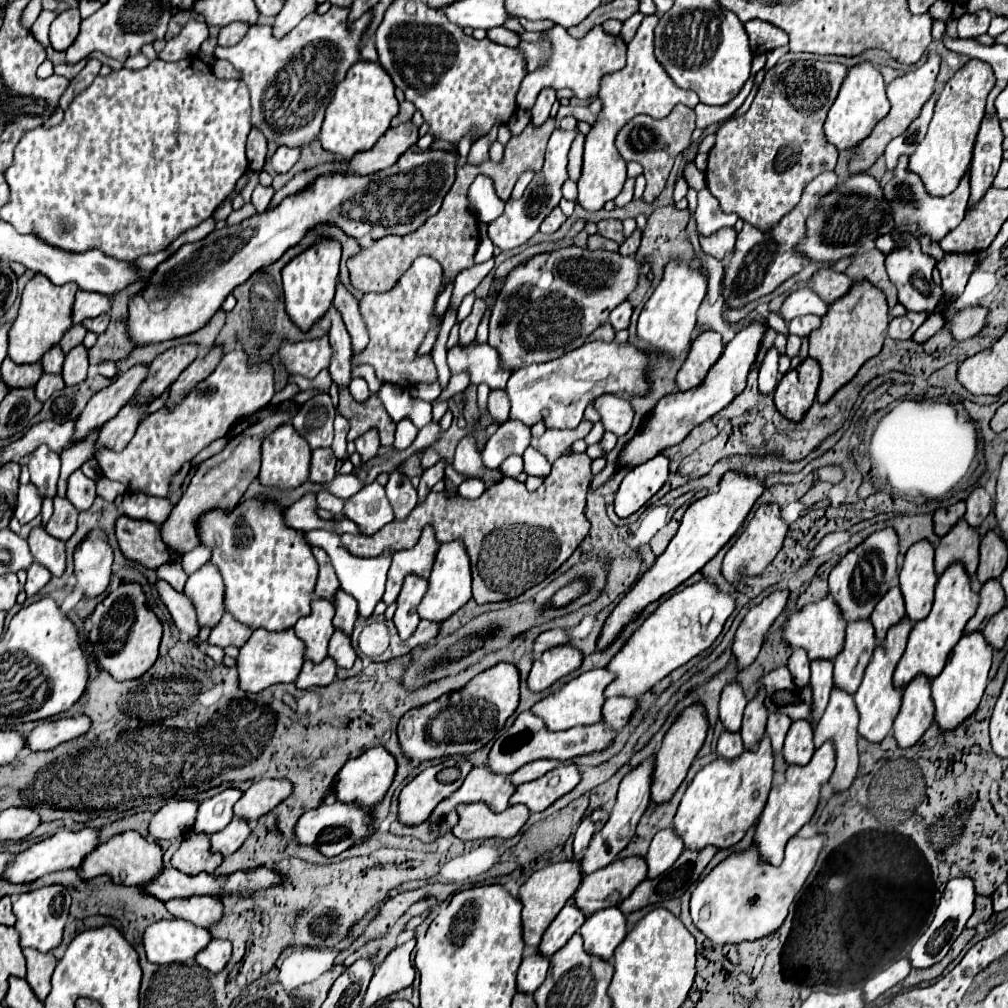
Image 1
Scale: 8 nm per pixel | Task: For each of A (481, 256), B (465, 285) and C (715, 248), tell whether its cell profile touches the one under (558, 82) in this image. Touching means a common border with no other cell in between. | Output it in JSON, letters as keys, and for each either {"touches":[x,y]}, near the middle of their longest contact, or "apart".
{"A":"apart","B":"apart","C":"apart"}

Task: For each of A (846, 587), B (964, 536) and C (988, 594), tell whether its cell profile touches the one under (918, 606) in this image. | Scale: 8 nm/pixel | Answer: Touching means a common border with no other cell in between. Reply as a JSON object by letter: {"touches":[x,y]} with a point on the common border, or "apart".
{"A":{"touches":[899,565]},"B":{"touches":[934,563]},"C":"apart"}

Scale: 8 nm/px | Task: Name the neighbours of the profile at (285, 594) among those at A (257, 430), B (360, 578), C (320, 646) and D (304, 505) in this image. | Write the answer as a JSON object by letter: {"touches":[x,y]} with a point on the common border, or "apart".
{"A":{"touches":[207,511]},"B":{"touches":[307,541]},"C":{"touches":[306,614]},"D":{"touches":[291,526]}}

